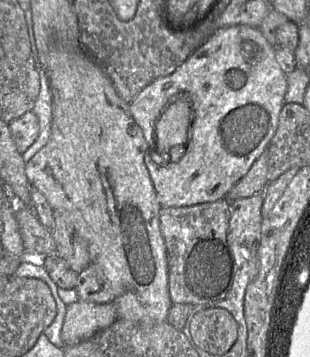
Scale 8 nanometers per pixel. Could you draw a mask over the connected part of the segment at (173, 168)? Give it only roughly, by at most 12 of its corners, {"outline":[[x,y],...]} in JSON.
{"outline":[[259,28],[219,29],[129,104],[148,145],[186,93],[161,207],[225,198],[276,132],[287,74]]}

